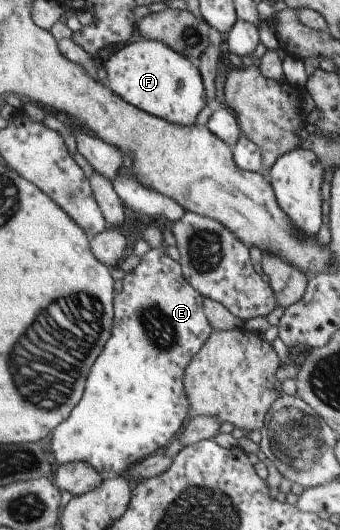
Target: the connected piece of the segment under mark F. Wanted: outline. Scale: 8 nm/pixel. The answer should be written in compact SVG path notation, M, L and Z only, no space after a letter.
M151 38L130 43L104 64L108 87L114 94L148 114L174 124L197 124L198 113L207 106L207 92L199 67L166 42Z

